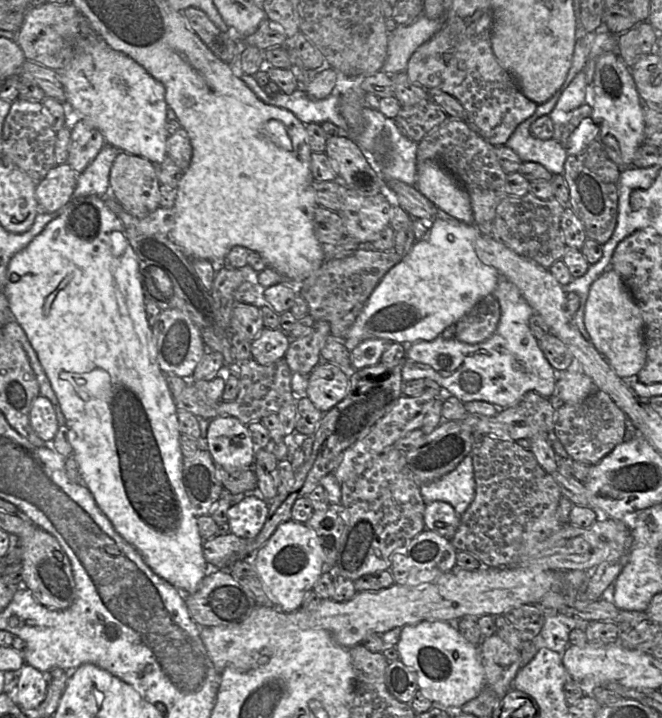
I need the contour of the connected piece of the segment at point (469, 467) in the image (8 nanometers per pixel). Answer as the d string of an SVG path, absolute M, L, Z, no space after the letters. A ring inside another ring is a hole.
M467 455L453 471L440 479L419 486L419 490L426 504L443 501L462 515L475 497L472 455Z

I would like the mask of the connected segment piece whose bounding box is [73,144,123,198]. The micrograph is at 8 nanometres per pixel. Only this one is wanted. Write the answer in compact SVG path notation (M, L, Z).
M105 144L96 158L77 175L76 188L73 197L95 195L100 198L107 197L110 193L110 172L117 155L123 151Z

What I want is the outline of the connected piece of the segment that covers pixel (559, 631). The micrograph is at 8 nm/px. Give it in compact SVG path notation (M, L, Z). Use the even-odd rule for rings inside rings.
M542 609L544 624L540 633L533 642L537 649L547 648L552 651L563 653L569 644L569 633L573 629L585 630L588 621L578 616L566 616L552 609Z

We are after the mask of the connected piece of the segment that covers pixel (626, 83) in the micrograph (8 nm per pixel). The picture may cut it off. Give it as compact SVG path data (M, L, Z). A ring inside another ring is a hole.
M615 52L603 53L596 62L593 90L587 102L593 109L592 120L599 126L598 139L608 157L620 168L631 167L634 155L643 144L646 127L642 99L634 83L630 68Z

